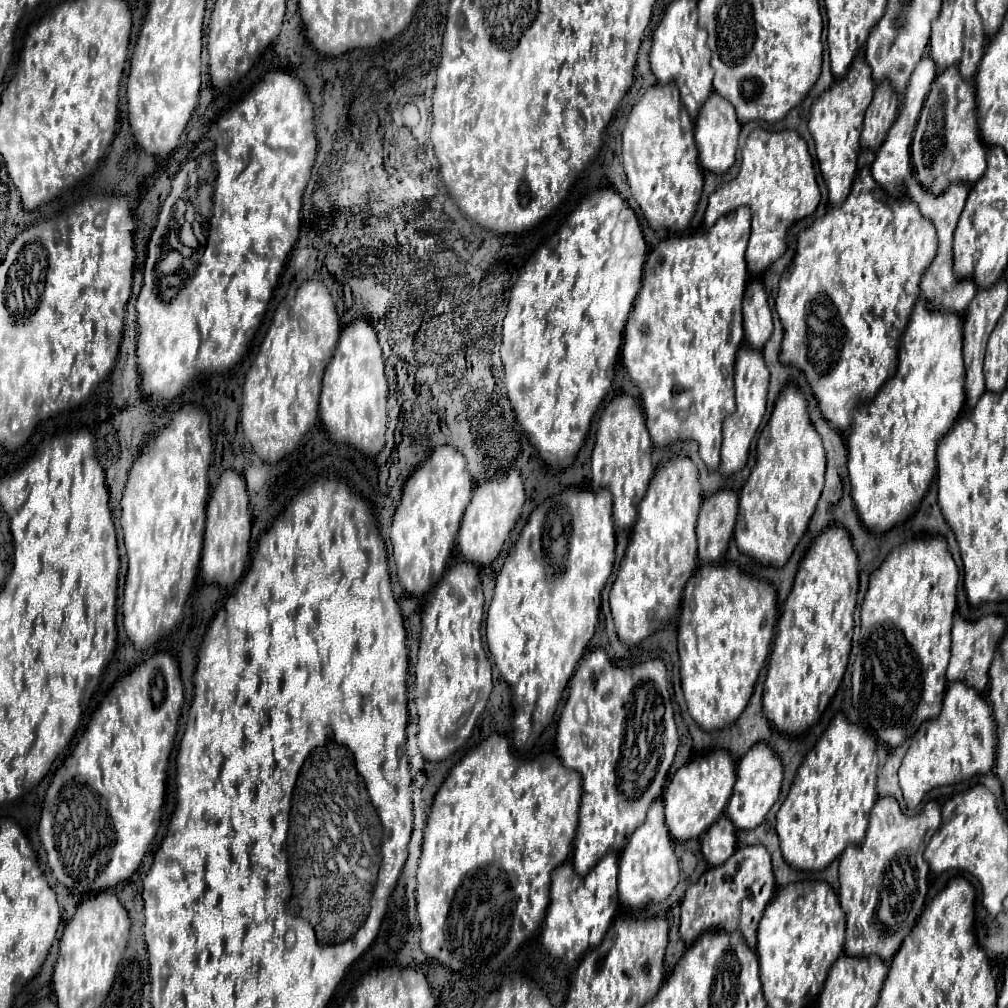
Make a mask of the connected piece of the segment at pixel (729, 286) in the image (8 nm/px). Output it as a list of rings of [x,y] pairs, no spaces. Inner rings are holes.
[[[739,206],[733,212],[721,216],[717,220],[717,224],[709,230],[697,230],[691,234],[675,234],[669,236],[667,240],[663,240],[657,248],[651,250],[651,254],[647,256],[645,262],[645,274],[643,274],[643,284],[641,284],[641,292],[637,296],[635,308],[627,320],[625,326],[625,340],[623,340],[623,350],[621,350],[621,360],[623,366],[627,370],[627,374],[631,376],[631,380],[637,384],[637,388],[641,390],[641,406],[647,418],[647,428],[651,434],[651,440],[657,448],[667,448],[675,442],[683,442],[683,440],[695,440],[699,444],[699,456],[705,462],[705,466],[713,472],[719,468],[719,448],[721,448],[721,428],[723,428],[723,420],[727,414],[731,414],[733,406],[735,406],[735,358],[737,352],[743,344],[743,314],[741,314],[741,304],[743,304],[743,294],[745,294],[745,286],[749,282],[749,272],[747,272],[747,264],[745,264],[745,248],[751,236],[751,210],[749,206]]]

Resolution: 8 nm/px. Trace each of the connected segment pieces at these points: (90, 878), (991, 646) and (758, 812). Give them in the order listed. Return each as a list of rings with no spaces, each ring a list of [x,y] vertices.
[[[157,652],[111,688],[79,738],[73,754],[55,772],[45,794],[39,838],[47,850],[53,876],[73,894],[79,894],[81,900],[115,888],[121,882],[129,882],[143,862],[161,822],[167,766],[175,744],[181,706],[183,684],[177,660],[169,652]]]
[[[959,614],[953,618],[953,646],[951,646],[951,660],[947,668],[947,682],[953,684],[957,680],[967,682],[973,690],[979,694],[985,692],[987,682],[989,682],[989,666],[993,662],[995,650],[1005,634],[1007,622],[1001,616],[987,616],[981,618],[979,622],[967,622]]]
[[[753,746],[743,760],[737,764],[737,782],[733,786],[733,794],[727,802],[725,816],[733,822],[737,830],[755,830],[771,810],[771,806],[777,802],[781,792],[781,780],[783,780],[783,766],[773,756],[769,746]]]

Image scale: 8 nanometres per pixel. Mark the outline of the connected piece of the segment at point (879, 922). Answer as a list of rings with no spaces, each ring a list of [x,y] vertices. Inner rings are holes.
[[[893,796],[879,798],[871,810],[869,826],[863,844],[847,846],[839,864],[839,902],[847,914],[845,954],[849,956],[879,956],[891,962],[903,940],[921,916],[929,870],[923,860],[923,850],[931,834],[941,826],[941,806],[927,802],[919,816],[905,816]]]

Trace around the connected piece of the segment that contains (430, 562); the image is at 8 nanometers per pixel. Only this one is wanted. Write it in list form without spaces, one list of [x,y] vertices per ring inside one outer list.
[[[441,446],[441,448],[433,450],[433,454],[407,480],[407,484],[403,488],[401,504],[397,506],[397,512],[393,516],[393,526],[391,526],[393,558],[397,564],[399,582],[407,594],[425,596],[447,570],[447,562],[449,562],[449,556],[451,556],[451,550],[455,544],[455,536],[461,526],[463,512],[465,512],[467,504],[471,502],[471,492],[473,492],[473,480],[465,468],[465,456],[459,450],[455,450],[453,446]]]

